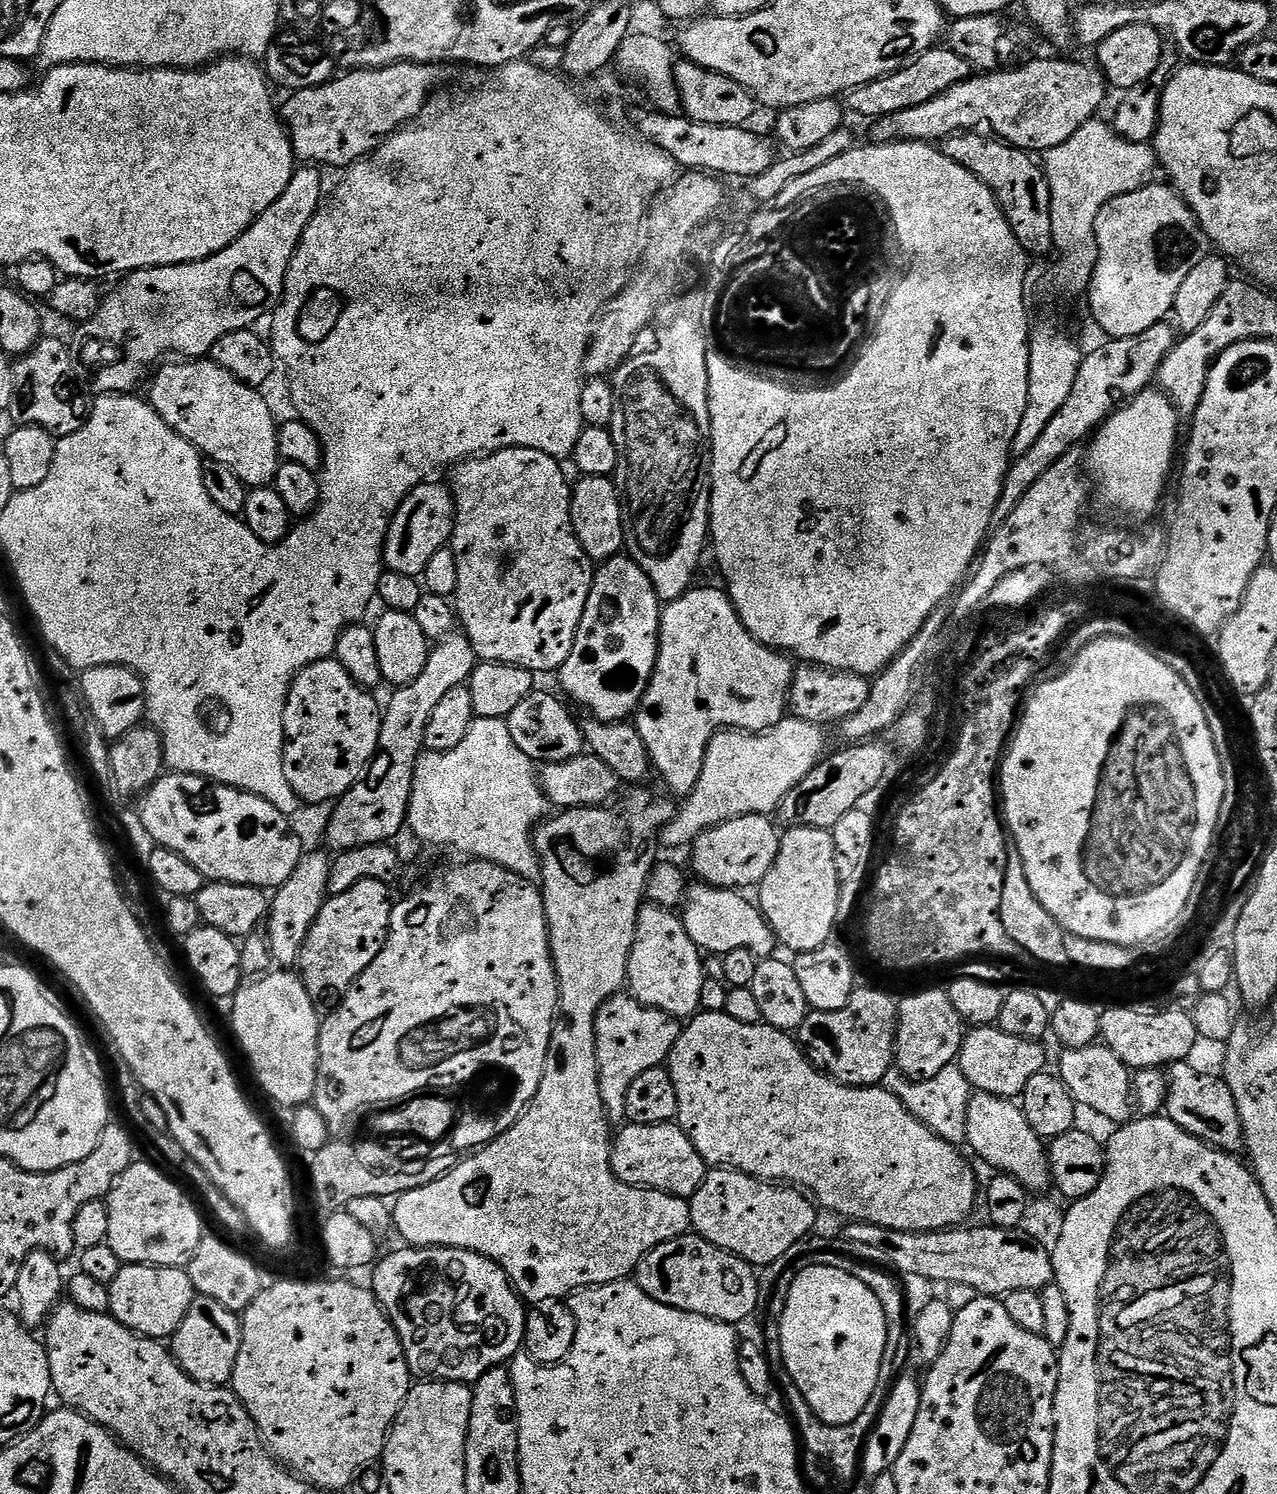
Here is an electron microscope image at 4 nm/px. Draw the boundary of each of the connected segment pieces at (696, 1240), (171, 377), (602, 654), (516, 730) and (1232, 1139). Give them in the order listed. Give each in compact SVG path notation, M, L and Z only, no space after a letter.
M685 1234L670 1242L662 1242L662 1246L646 1253L636 1268L634 1279L650 1298L666 1306L740 1326L762 1304L756 1272L757 1269L740 1256L714 1246L701 1236Z
M192 358L187 362L176 363L180 364L165 363L157 367L156 377L155 372L151 377L152 389L146 393L146 399L154 411L207 459L222 462L222 466L230 466L230 470L234 470L234 474L238 474L238 478L242 478L249 489L271 485L282 463L277 436L278 420L272 417L272 408L260 397L261 393L248 384L243 384L241 380L236 380L234 374L230 374L210 358Z
M626 554L612 556L603 561L593 573L590 596L583 608L582 620L575 635L569 658L558 670L563 690L598 721L623 723L640 707L641 698L652 680L657 652L660 649L660 613L662 602L654 590L650 578L646 577L632 558Z
M534 690L507 716L510 736L522 753L538 764L564 764L583 755L586 745L581 723L552 694Z
M1181 1062L1171 1065L1167 1069L1168 1074L1168 1103L1166 1115L1173 1120L1179 1128L1186 1130L1194 1138L1198 1138L1204 1144L1211 1144L1212 1147L1222 1152L1240 1154L1245 1151L1244 1131L1242 1130L1242 1118L1238 1114L1238 1106L1234 1102L1234 1094L1230 1094L1230 1086L1219 1075L1211 1076L1200 1068L1195 1068L1192 1062Z

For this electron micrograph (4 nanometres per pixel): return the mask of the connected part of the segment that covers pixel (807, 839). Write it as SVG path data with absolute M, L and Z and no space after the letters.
M790 828L781 835L780 849L774 858L774 866L770 866L766 878L758 885L760 891L758 907L768 919L772 933L783 947L785 944L792 954L809 952L829 943L833 939L832 931L837 931L839 889L836 851L831 831L827 828Z

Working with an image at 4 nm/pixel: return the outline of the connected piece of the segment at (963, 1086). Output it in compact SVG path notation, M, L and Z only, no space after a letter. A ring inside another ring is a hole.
M953 1062L946 1066L946 1070L938 1070L934 1078L925 1080L911 1080L906 1074L902 1074L899 1068L893 1066L885 1074L882 1081L883 1087L892 1093L938 1138L957 1146L963 1145L966 1140L966 1110L974 1095L972 1083L962 1074L959 1063Z

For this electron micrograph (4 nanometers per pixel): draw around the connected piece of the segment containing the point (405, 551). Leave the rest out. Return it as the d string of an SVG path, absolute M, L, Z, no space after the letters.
M425 482L406 497L398 506L398 510L392 513L392 521L388 527L388 537L384 539L384 567L389 572L406 574L407 576L423 577L426 570L426 562L438 554L438 550L445 547L451 541L452 527L456 521L456 502L447 487L440 484Z

